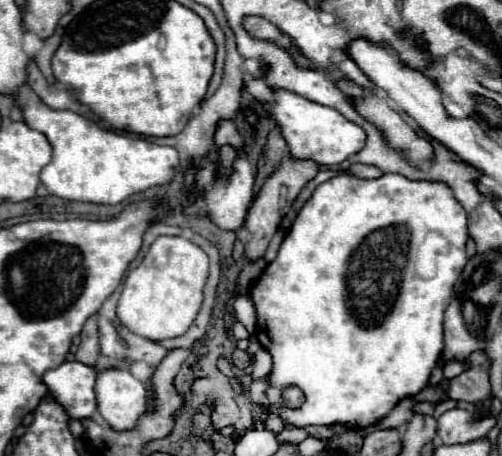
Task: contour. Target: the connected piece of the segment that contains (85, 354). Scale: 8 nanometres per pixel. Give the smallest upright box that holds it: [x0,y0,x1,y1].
[75,317,99,365]

